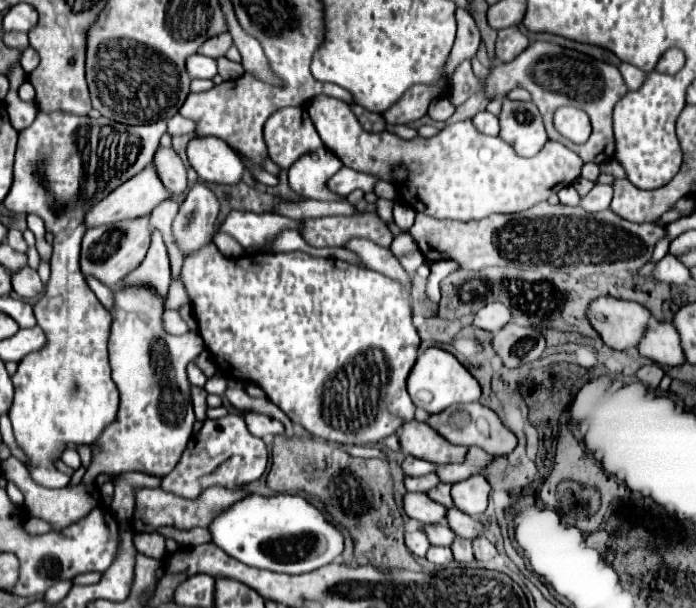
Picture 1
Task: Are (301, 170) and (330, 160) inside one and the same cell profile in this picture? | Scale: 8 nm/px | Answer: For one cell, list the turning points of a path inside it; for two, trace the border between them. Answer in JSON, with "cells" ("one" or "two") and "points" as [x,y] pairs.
{"cells":"one","points":[[317,168]]}

